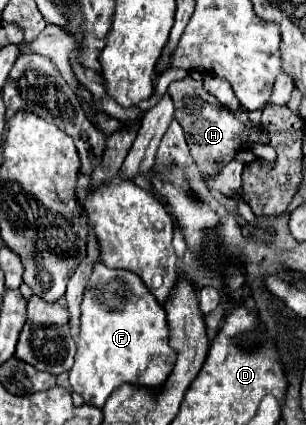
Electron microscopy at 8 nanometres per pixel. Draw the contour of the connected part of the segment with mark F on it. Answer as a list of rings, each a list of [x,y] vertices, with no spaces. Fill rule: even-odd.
[[[96,262],[80,310],[78,350],[70,370],[70,384],[86,404],[102,408],[108,396],[122,384],[162,390],[176,362],[176,352],[168,344],[170,330],[164,308],[152,298],[140,276],[128,270],[110,270]]]

